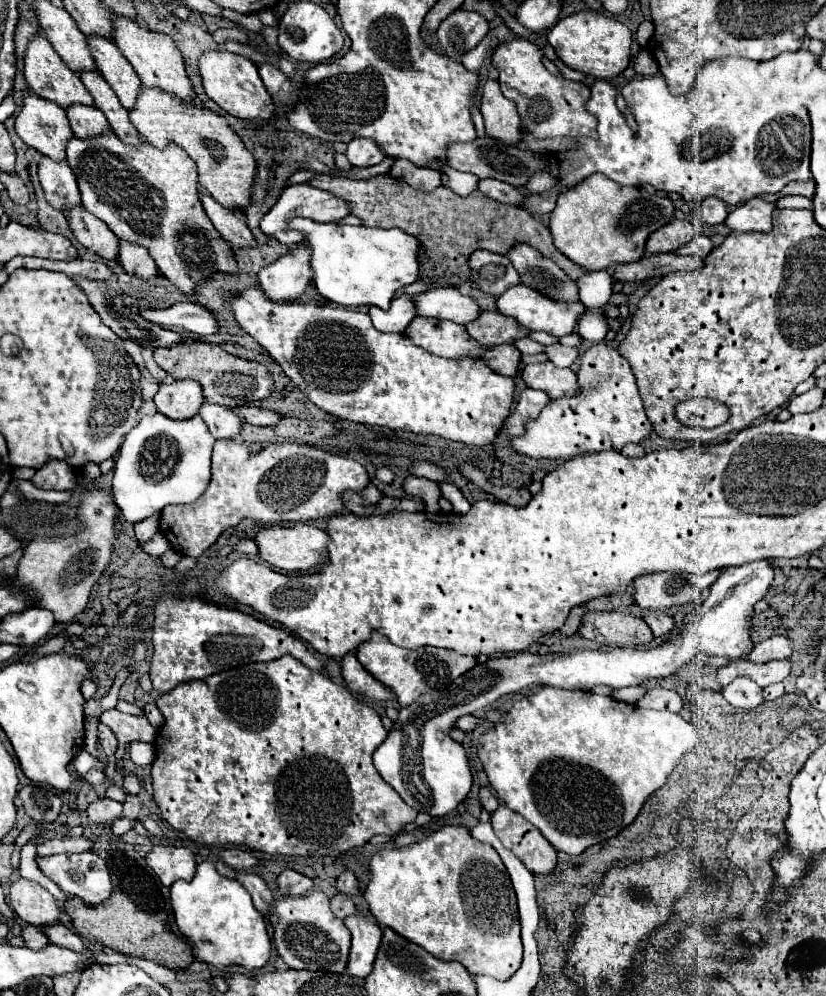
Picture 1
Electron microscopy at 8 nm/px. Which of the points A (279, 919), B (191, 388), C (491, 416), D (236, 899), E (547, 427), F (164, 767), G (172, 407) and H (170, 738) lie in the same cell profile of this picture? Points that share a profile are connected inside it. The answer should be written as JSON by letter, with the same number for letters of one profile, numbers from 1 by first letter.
{"A":1,"B":2,"C":3,"D":4,"E":5,"F":6,"G":2,"H":6}

